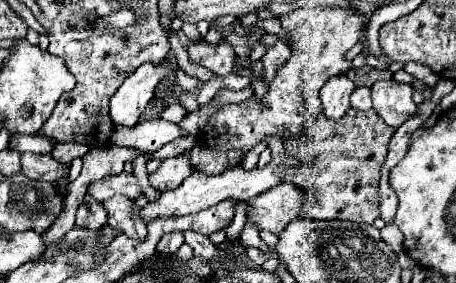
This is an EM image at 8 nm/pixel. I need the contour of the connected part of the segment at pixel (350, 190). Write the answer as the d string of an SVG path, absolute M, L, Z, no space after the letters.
M349 109L339 121L327 121L325 115L319 115L309 123L299 143L285 143L287 153L301 159L301 167L287 167L287 171L283 171L285 183L317 193L317 203L311 205L305 215L311 219L345 219L371 225L379 217L379 177L393 133L395 127L385 125L373 109L365 113Z

